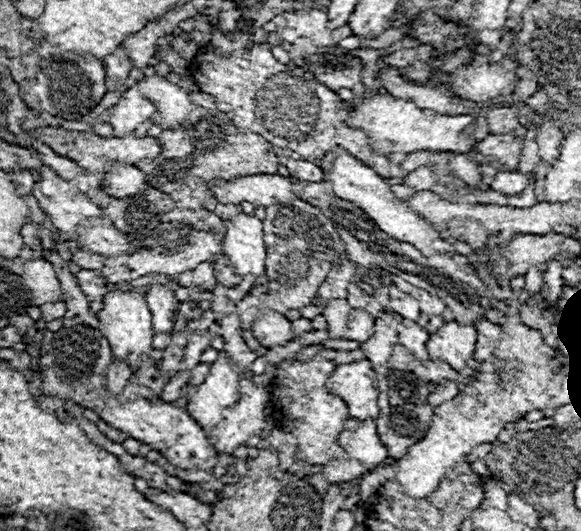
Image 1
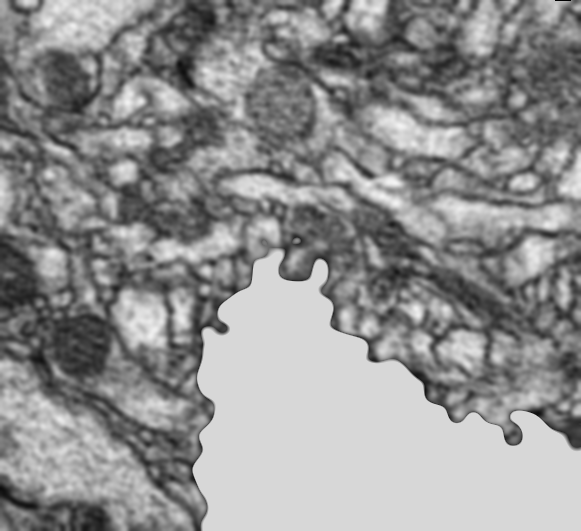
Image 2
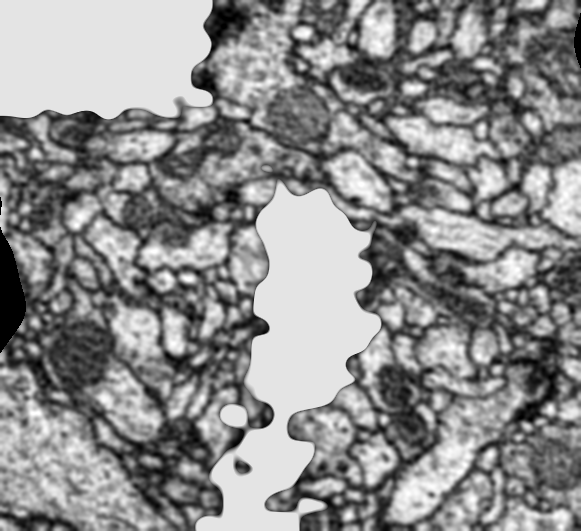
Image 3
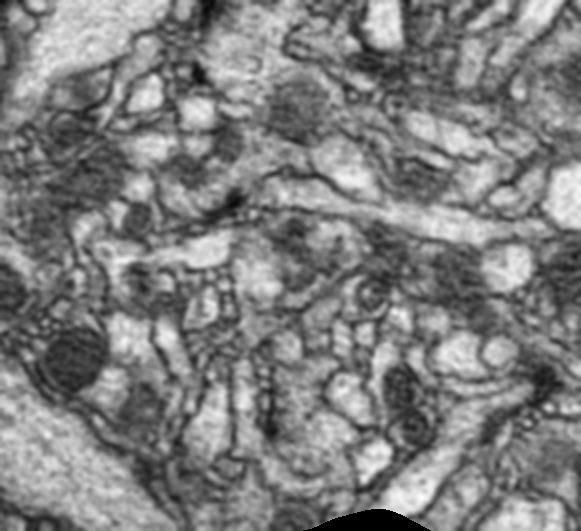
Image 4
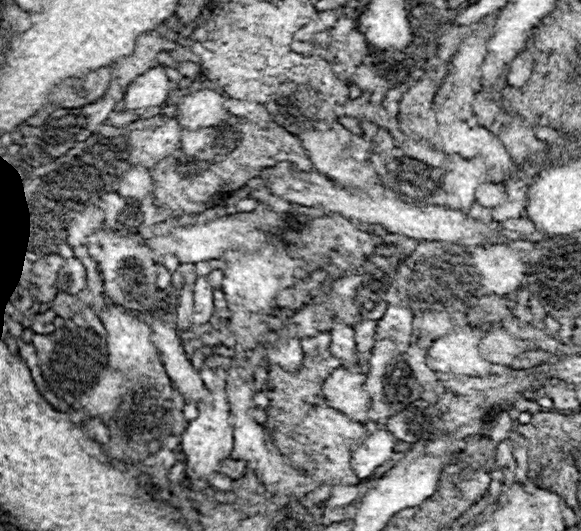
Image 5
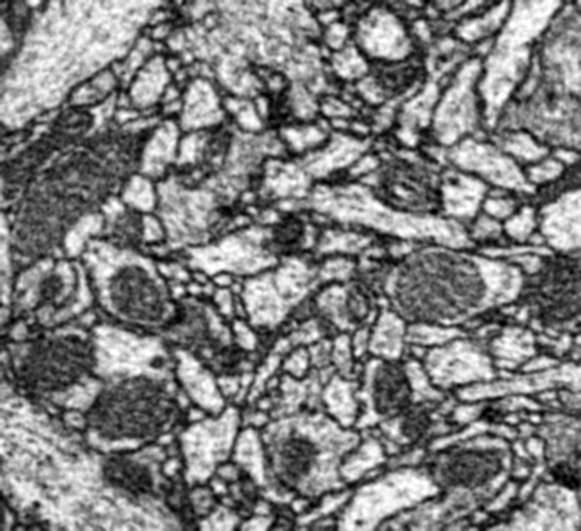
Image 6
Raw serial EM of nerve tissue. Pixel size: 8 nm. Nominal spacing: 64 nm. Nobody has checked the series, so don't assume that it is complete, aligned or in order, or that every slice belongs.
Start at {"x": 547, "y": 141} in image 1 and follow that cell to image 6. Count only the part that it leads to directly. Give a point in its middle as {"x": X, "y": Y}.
{"x": 518, "y": 229}

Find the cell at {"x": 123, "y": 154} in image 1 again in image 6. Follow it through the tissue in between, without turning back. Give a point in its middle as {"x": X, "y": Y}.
{"x": 160, "y": 149}

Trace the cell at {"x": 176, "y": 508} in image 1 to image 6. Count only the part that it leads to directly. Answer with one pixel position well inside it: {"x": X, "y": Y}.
{"x": 218, "y": 530}

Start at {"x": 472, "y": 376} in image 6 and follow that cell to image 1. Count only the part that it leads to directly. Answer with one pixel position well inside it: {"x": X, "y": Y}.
{"x": 456, "y": 342}

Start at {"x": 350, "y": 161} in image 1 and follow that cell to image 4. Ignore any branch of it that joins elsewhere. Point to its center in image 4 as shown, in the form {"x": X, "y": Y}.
{"x": 337, "y": 158}

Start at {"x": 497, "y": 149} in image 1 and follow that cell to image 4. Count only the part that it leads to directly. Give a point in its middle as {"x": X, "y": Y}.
{"x": 473, "y": 180}

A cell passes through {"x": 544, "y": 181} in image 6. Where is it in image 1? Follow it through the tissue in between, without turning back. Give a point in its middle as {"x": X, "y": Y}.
{"x": 504, "y": 121}

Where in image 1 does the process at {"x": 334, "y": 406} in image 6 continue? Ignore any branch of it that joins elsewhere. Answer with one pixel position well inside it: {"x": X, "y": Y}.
{"x": 355, "y": 381}

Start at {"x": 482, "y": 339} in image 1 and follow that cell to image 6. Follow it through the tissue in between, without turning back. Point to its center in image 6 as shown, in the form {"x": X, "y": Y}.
{"x": 518, "y": 344}

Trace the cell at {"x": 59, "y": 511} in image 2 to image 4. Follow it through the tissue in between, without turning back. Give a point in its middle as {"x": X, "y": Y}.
{"x": 45, "y": 529}

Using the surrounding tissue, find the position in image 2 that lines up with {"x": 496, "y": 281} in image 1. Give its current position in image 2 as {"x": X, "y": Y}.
{"x": 508, "y": 286}

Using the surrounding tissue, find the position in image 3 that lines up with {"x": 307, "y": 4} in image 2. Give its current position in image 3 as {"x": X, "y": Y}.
{"x": 325, "y": 22}

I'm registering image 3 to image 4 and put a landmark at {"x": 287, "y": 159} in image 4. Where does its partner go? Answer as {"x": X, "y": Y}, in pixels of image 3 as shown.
{"x": 287, "y": 163}

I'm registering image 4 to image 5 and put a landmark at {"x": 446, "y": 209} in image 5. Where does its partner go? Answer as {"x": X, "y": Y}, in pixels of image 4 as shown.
{"x": 451, "y": 208}

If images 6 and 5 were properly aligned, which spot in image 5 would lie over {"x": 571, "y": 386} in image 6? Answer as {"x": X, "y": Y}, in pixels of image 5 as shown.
{"x": 566, "y": 383}

